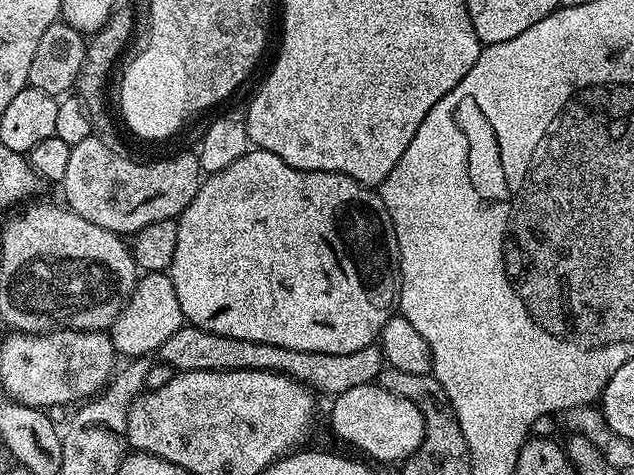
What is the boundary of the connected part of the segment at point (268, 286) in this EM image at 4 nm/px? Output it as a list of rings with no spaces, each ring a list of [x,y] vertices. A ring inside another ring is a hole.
[[[250,148],[222,171],[211,173],[199,185],[192,204],[184,208],[176,221],[176,252],[172,256],[168,273],[180,302],[182,317],[191,326],[199,326],[201,330],[216,332],[220,336],[232,336],[236,340],[276,344],[289,350],[347,354],[375,345],[378,333],[396,313],[400,279],[394,225],[384,208],[381,193],[375,192],[371,187],[361,186],[348,176],[323,170],[297,170],[284,164],[284,160],[280,160],[280,156],[272,152]]]

